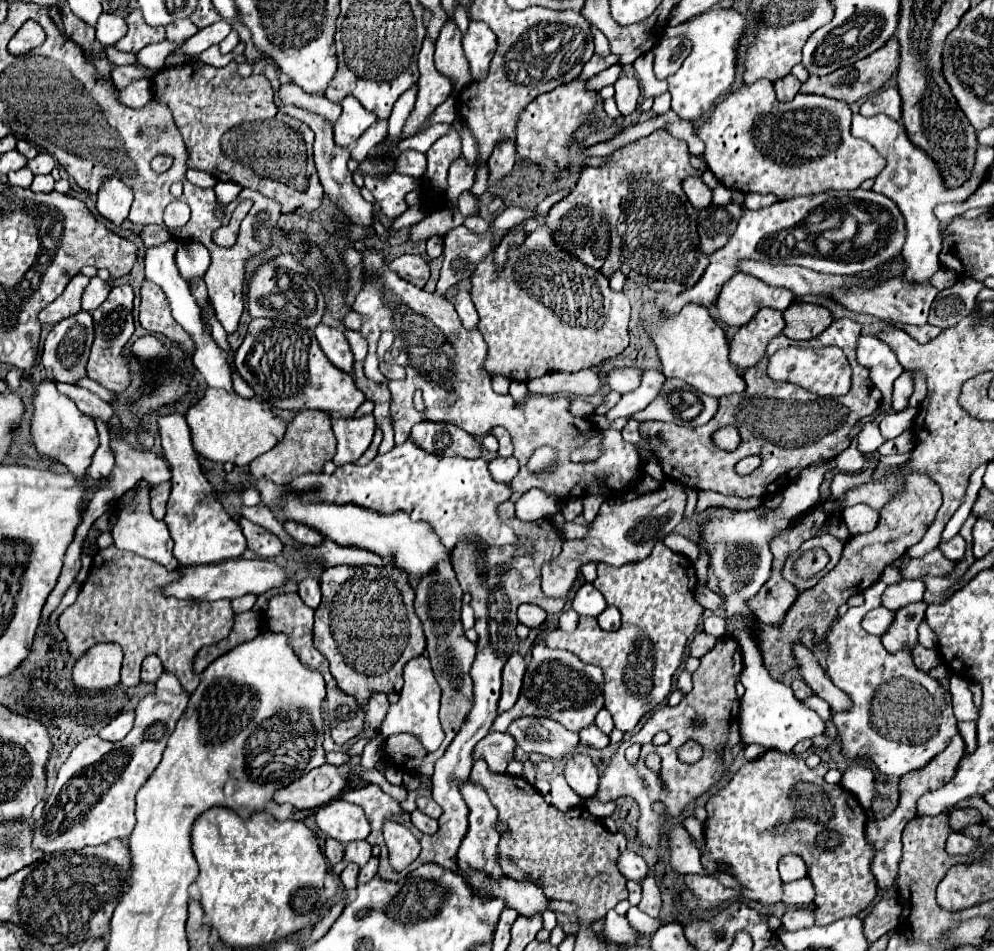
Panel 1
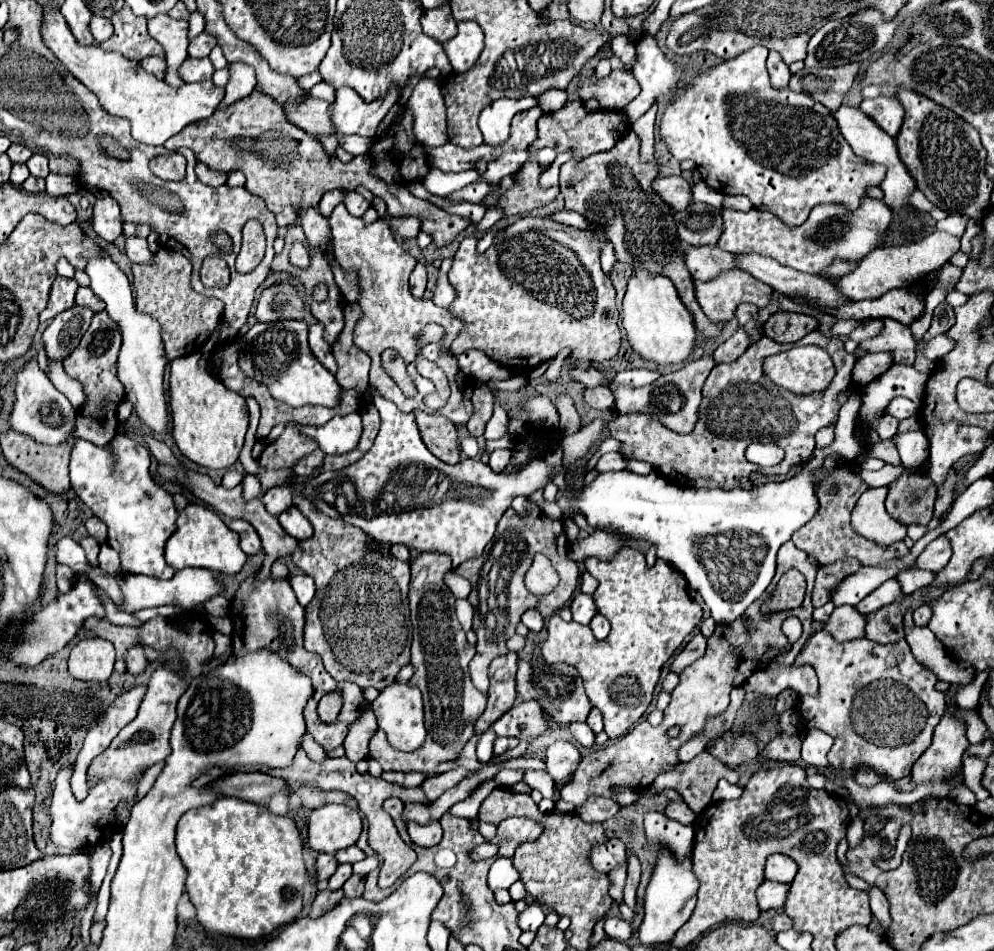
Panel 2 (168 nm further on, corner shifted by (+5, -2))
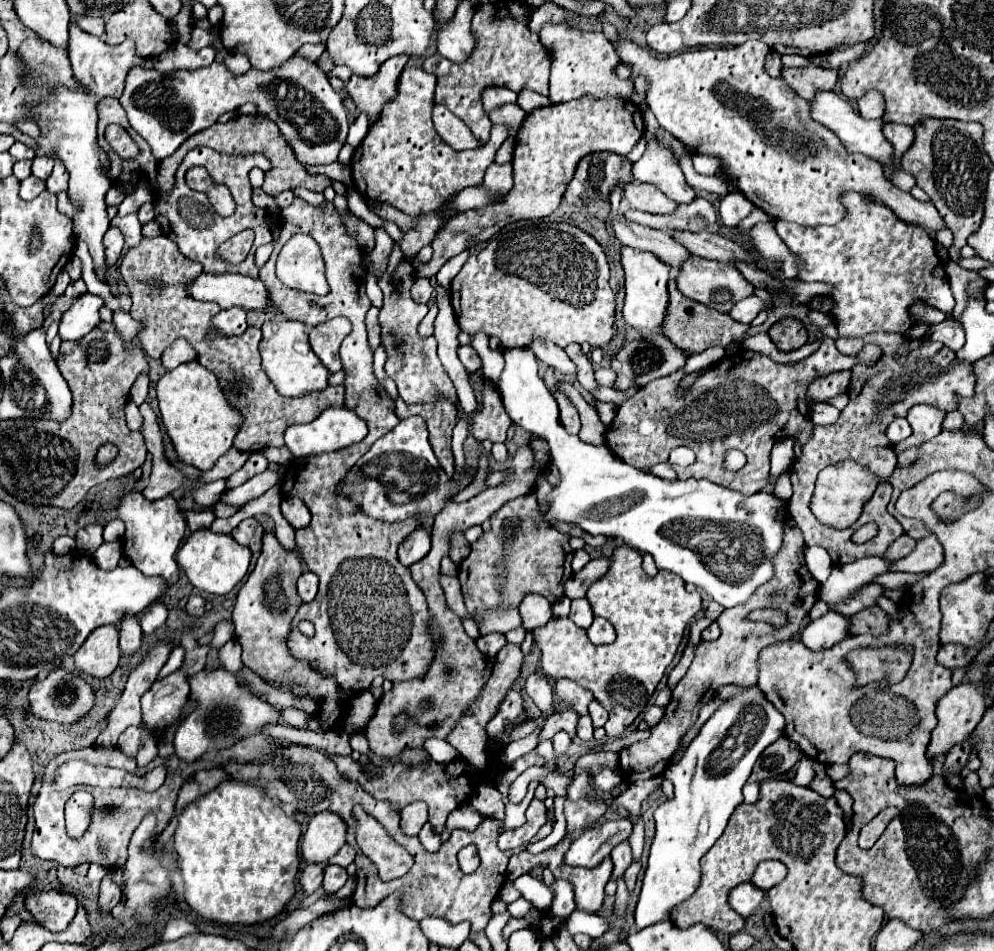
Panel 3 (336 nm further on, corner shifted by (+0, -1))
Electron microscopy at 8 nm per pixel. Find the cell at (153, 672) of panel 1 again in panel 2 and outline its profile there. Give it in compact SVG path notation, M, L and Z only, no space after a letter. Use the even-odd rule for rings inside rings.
M140 646L130 648L128 650L128 658L126 658L126 666L128 666L128 672L132 676L142 674L146 670L146 666L148 666L148 658L144 654L144 648L140 648Z

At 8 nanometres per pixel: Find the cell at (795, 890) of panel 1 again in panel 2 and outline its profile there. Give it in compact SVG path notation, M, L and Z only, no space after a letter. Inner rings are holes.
M764 882L756 896L758 896L758 906L760 910L770 910L770 908L782 908L784 900L788 898L788 888L790 884L776 884L776 882Z

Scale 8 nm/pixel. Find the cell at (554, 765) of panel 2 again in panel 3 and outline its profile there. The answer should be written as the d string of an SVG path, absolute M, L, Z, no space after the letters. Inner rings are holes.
M559 731L555 737L553 737L553 747L555 747L555 753L563 755L567 751L567 747L571 745L571 737L565 733L565 731Z

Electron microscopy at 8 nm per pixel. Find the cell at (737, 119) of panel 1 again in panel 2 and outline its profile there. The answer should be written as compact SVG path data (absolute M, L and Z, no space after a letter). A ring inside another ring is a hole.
M754 46L742 56L696 76L684 92L676 94L666 106L660 126L660 136L666 140L668 150L676 160L694 160L702 180L710 188L722 194L744 194L752 200L754 208L768 210L790 226L802 224L814 206L826 202L844 202L850 210L856 210L864 190L868 186L878 186L886 168L850 150L850 144L836 128L836 118L824 104L816 104L810 96L792 92L790 88L772 88L766 58L768 50L764 46Z

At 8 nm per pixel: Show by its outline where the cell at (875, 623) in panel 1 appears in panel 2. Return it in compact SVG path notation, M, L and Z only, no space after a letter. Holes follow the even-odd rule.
M838 606L830 620L824 626L836 640L854 640L854 638L864 638L864 628L866 628L866 616L856 612L854 606Z

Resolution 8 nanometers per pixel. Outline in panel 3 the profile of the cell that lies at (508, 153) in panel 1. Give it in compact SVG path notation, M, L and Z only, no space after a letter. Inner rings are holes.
M485 87L485 93L481 93L481 97L483 97L483 107L487 111L493 111L497 105L503 105L503 103L517 101L517 93L505 87Z

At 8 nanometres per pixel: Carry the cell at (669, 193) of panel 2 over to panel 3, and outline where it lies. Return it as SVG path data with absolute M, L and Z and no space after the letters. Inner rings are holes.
M627 183L623 187L623 197L629 203L629 209L645 213L673 213L677 203L663 195L655 185L649 183Z

